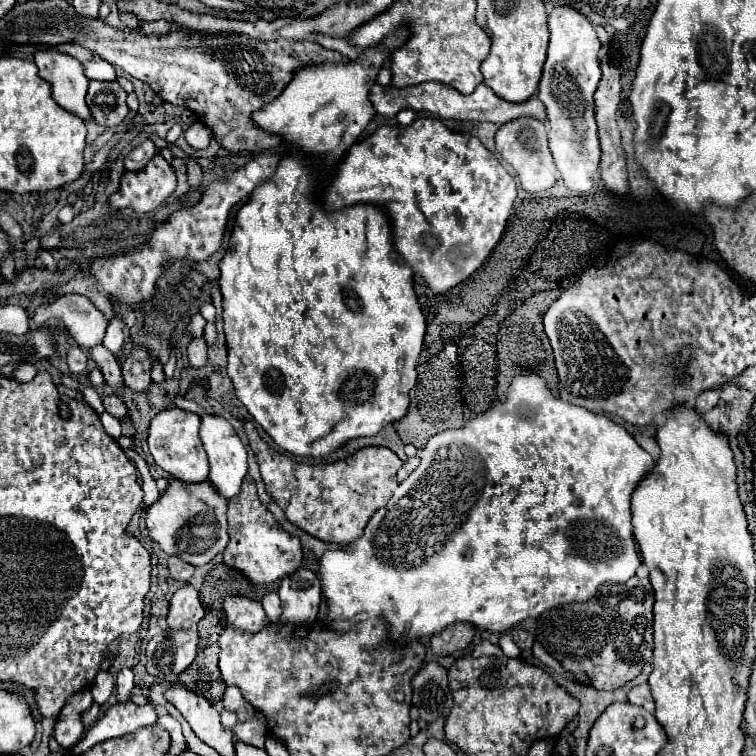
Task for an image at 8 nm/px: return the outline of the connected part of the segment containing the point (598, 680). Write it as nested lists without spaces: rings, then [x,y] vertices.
[[[630,578],[626,584],[602,584],[598,592],[586,602],[572,602],[556,606],[538,618],[536,640],[556,658],[568,672],[572,672],[578,682],[592,686],[596,690],[616,690],[622,684],[636,678],[652,658],[652,586],[648,578]]]

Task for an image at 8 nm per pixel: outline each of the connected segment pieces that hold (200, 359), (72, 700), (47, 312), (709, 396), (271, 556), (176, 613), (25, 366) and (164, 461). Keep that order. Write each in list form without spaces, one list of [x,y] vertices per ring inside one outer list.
[[[203,337],[193,339],[187,348],[189,363],[192,367],[200,368],[205,364],[205,346]]]
[[[90,690],[77,692],[68,698],[68,702],[60,712],[60,722],[56,724],[56,732],[54,732],[56,742],[62,748],[70,748],[80,740],[80,736],[84,732],[81,713],[91,707],[93,701]]]
[[[64,294],[52,306],[40,308],[36,320],[58,318],[80,348],[92,348],[102,342],[104,330],[108,326],[106,318],[92,302],[82,298],[82,294]]]
[[[708,390],[708,392],[704,392],[704,394],[700,394],[700,396],[696,398],[694,410],[696,410],[698,414],[706,414],[706,412],[710,412],[710,410],[718,404],[718,398],[720,398],[718,390]]]
[[[250,476],[244,478],[240,494],[228,500],[228,528],[230,542],[222,552],[224,564],[244,572],[252,584],[272,584],[276,580],[282,580],[284,576],[290,576],[294,570],[300,568],[302,564],[300,540],[280,528],[280,524],[274,520],[268,508],[260,502],[256,494],[256,484]]]
[[[186,584],[178,588],[170,598],[168,608],[168,626],[170,628],[192,628],[204,616],[204,608],[200,602],[200,592]]]
[[[19,363],[14,369],[13,378],[21,383],[31,381],[37,374],[37,370],[31,363]]]
[[[168,408],[152,418],[148,430],[148,448],[154,462],[164,468],[170,476],[184,482],[204,482],[208,478],[208,460],[202,450],[202,442],[198,436],[200,416],[180,408]]]

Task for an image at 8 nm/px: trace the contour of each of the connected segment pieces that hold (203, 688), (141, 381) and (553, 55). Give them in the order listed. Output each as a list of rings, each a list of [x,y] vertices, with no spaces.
[[[210,644],[198,652],[194,666],[188,666],[178,678],[188,690],[202,694],[210,702],[218,702],[226,690],[218,668],[218,644]]]
[[[134,348],[132,354],[126,358],[126,362],[122,364],[124,384],[134,392],[146,390],[152,382],[150,370],[152,370],[152,360],[150,360],[148,352],[144,348]]]
[[[556,6],[548,16],[550,46],[542,70],[538,98],[546,106],[546,128],[550,152],[564,184],[574,192],[588,192],[600,166],[600,138],[596,124],[594,92],[600,82],[600,40],[594,24],[570,6]]]

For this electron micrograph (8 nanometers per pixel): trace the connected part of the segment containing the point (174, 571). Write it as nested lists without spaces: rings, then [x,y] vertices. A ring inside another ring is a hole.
[[[170,556],[168,558],[168,570],[170,570],[170,576],[174,580],[180,580],[180,582],[188,582],[190,576],[194,574],[194,566],[190,566],[188,562],[184,562],[178,556]]]

